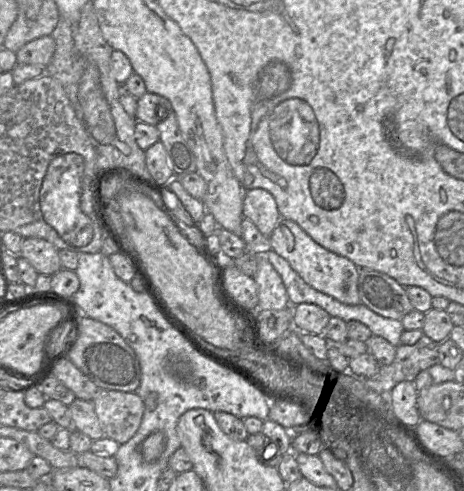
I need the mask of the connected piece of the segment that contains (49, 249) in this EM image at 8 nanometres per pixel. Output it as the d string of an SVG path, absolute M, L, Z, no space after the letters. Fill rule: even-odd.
M24 238L20 256L24 257L39 274L54 275L62 269L59 249L41 238Z

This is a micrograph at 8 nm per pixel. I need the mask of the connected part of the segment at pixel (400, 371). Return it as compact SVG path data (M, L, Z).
M423 334L413 345L397 346L393 362L380 366L374 376L363 379L364 386L382 396L389 396L398 383L413 382L421 371L439 363L439 344Z

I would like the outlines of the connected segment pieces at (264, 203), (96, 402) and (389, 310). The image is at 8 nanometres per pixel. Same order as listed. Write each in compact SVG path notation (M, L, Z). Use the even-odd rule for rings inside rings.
M263 188L244 192L243 216L251 220L265 236L270 236L281 215L274 196Z
M100 389L92 403L106 437L121 445L136 434L145 404L135 392Z
M359 269L358 294L362 304L386 318L401 320L414 309L405 287L376 270Z

